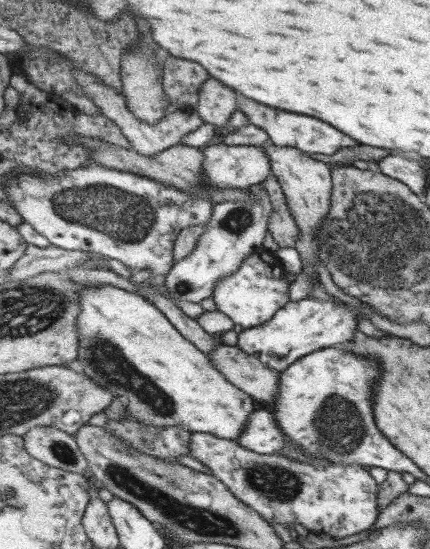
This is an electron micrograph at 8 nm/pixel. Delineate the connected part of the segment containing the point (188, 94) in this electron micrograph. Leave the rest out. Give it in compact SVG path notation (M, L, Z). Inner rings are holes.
M170 57L163 65L163 86L170 103L180 111L195 109L200 98L200 85L210 79L208 71L194 61Z

